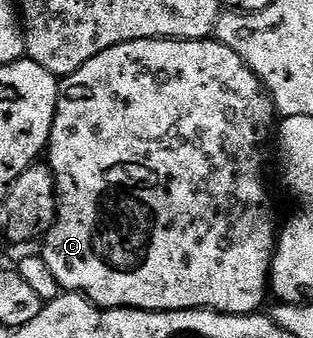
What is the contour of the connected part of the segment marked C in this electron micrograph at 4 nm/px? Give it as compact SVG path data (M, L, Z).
M215 38L207 40L135 40L134 42L122 42L118 46L110 46L110 50L102 50L86 66L82 66L74 74L63 77L60 84L60 100L56 103L56 113L54 122L50 130L50 138L46 149L46 160L50 165L56 178L56 221L52 229L42 241L42 255L46 266L50 266L50 271L54 273L54 278L58 278L61 289L65 293L79 292L81 296L88 297L98 308L140 308L144 312L190 312L193 310L207 310L209 312L222 312L225 316L250 316L261 311L264 299L270 296L270 281L272 279L272 257L276 255L276 242L278 239L278 224L276 228L276 212L272 209L272 200L268 197L268 192L264 189L264 151L268 148L268 139L273 139L274 129L278 124L278 113L276 103L268 95L268 90L264 83L255 76L230 50L230 46L220 43Z

